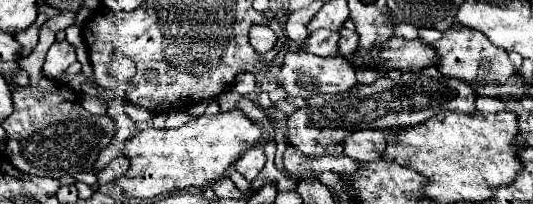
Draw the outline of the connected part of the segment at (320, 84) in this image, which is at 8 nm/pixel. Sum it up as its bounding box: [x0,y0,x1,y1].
[277,52,357,100]

